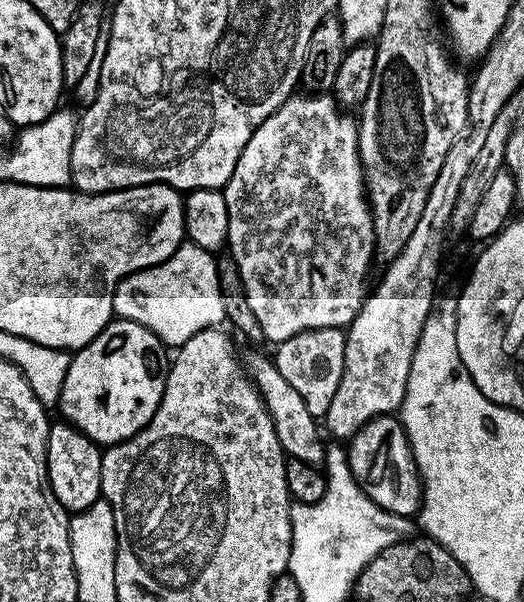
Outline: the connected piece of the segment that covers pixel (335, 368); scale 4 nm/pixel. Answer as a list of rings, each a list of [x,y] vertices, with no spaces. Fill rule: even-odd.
[[[326,327],[325,329],[309,329],[289,337],[289,341],[278,344],[274,348],[275,367],[297,389],[298,395],[309,405],[309,413],[319,421],[324,418],[333,401],[333,393],[337,393],[337,385],[341,385],[341,377],[345,369],[345,341],[347,332],[342,327]]]

